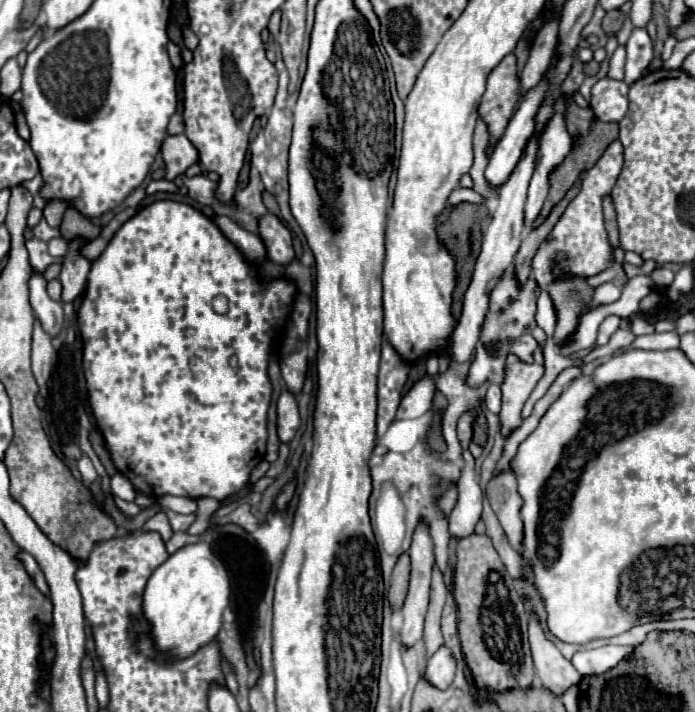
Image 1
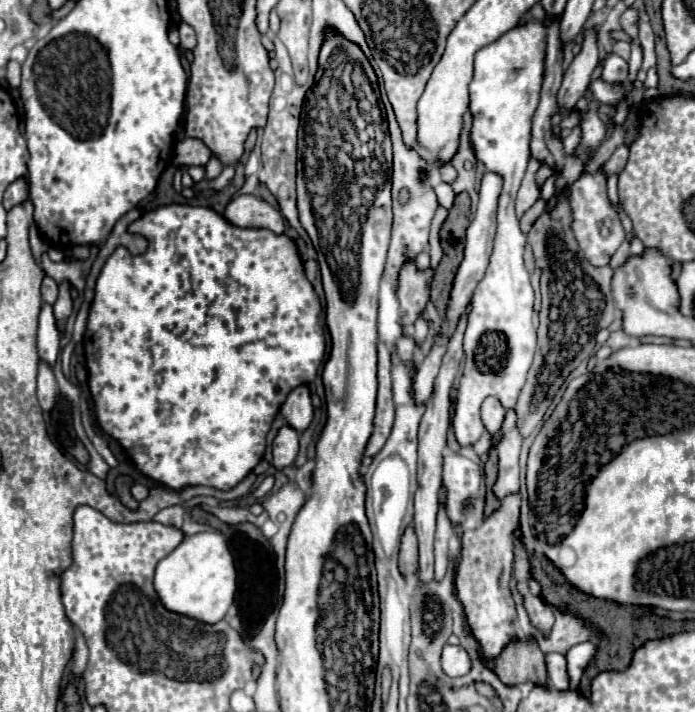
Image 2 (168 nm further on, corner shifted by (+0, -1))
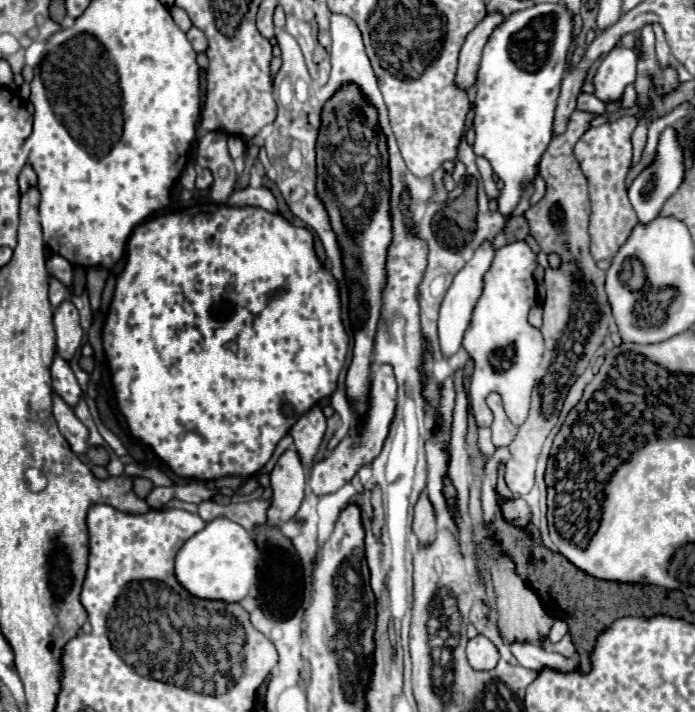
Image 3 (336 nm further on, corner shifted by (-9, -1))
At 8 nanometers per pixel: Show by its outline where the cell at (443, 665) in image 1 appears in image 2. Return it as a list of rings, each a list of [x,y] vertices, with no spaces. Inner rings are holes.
[[[445,646],[441,664],[447,676],[465,676],[471,670],[471,658],[463,646]]]

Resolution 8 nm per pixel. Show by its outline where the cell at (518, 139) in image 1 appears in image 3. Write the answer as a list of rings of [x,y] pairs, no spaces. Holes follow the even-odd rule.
[[[484,240],[472,254],[472,258],[466,262],[466,266],[454,276],[454,282],[450,286],[450,290],[446,292],[444,296],[444,302],[442,302],[442,308],[440,308],[440,318],[438,318],[438,336],[440,336],[440,350],[444,354],[444,358],[450,358],[454,356],[460,348],[462,348],[462,338],[464,338],[464,332],[468,330],[470,322],[472,322],[472,312],[474,312],[474,306],[484,290],[484,276],[486,272],[490,270],[492,266],[492,260],[494,260],[494,246],[492,246],[492,240]]]

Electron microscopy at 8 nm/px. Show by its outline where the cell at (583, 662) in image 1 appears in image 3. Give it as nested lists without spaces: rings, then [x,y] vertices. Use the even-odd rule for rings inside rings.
[[[514,642],[510,646],[510,650],[524,668],[534,670],[534,672],[540,672],[544,668],[550,668],[550,670],[556,670],[556,672],[574,672],[578,668],[576,658],[566,658],[562,654],[556,654],[556,652],[546,652],[538,644]]]

